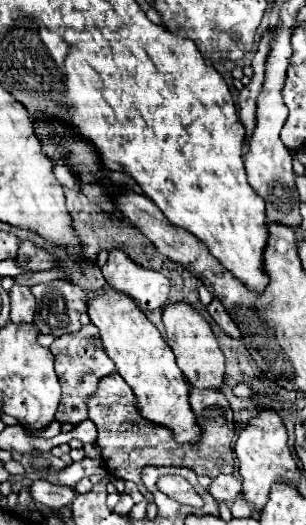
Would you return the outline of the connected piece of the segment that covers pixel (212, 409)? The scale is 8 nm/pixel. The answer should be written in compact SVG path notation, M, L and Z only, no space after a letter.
M113 372L101 380L97 388L97 396L89 400L89 420L99 428L97 444L101 448L101 456L105 468L111 476L121 480L133 480L147 502L153 502L153 494L141 482L141 470L145 466L189 466L195 474L205 474L215 478L217 474L233 474L235 458L233 458L233 410L221 390L197 390L191 388L189 394L191 408L195 416L201 420L203 438L197 444L177 444L167 428L149 424L143 420L133 404L131 388Z

